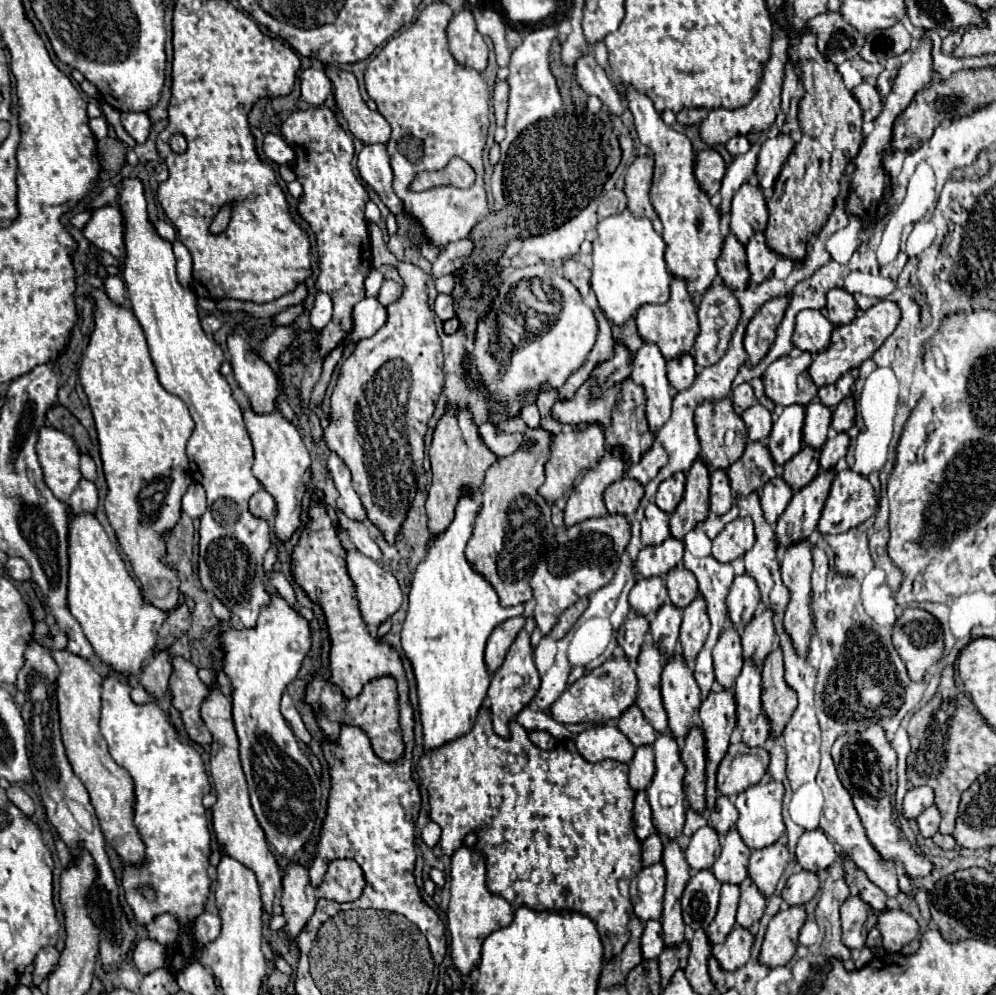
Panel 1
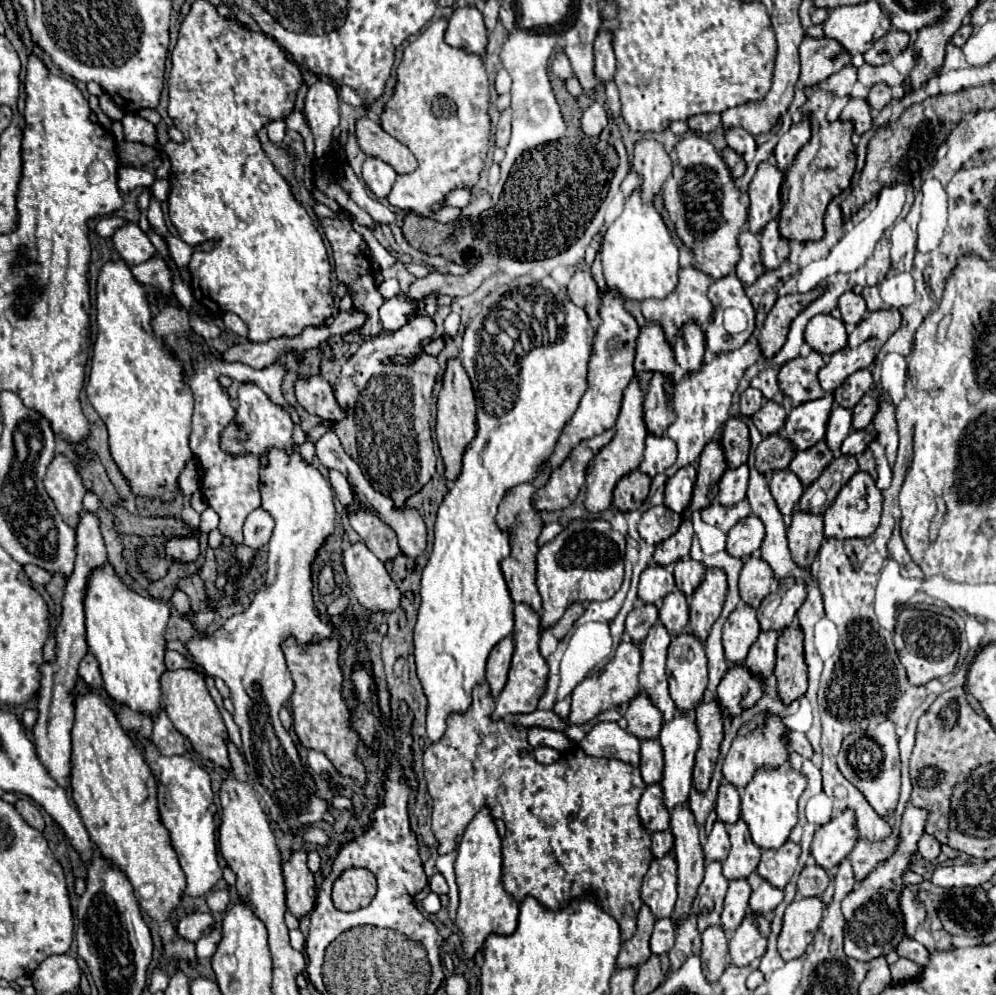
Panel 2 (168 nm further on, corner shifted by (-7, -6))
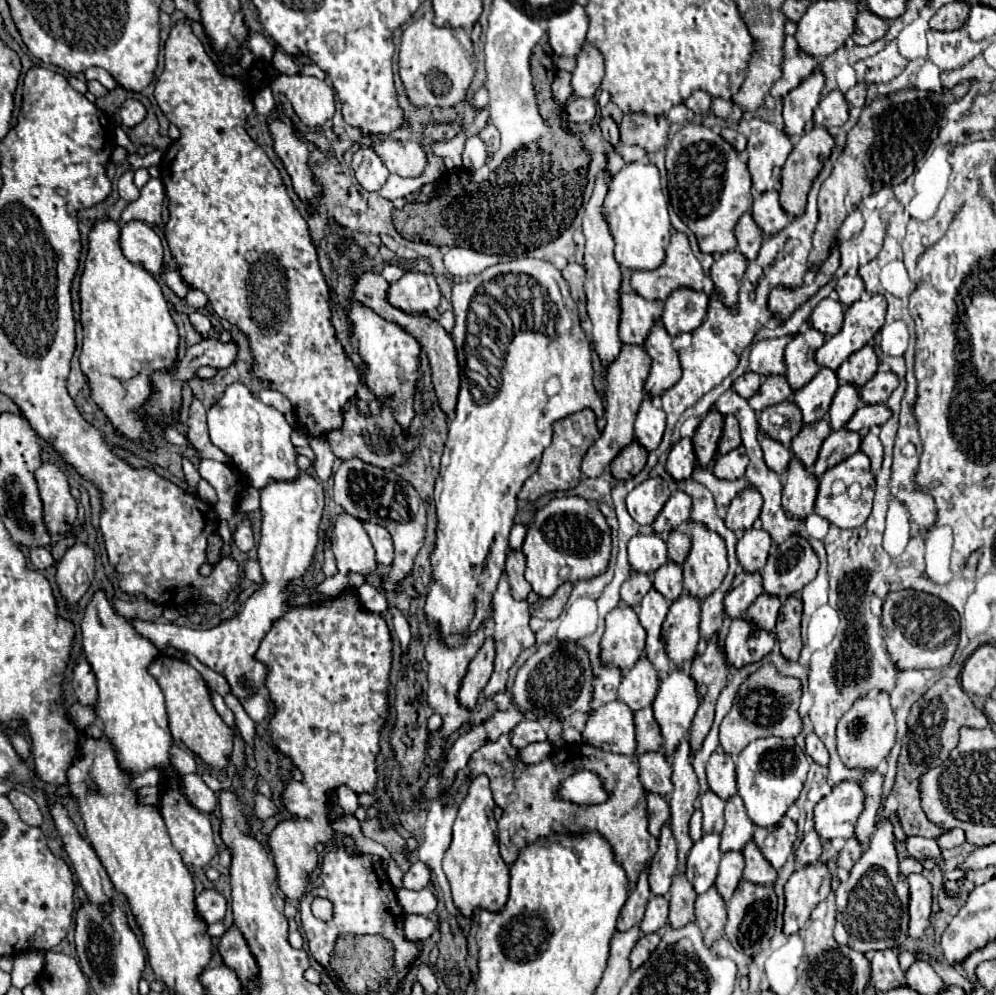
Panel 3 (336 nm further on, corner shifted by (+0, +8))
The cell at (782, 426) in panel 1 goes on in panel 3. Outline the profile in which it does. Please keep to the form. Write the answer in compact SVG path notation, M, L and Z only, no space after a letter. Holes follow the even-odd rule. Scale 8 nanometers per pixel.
M820 368L820 372L806 386L794 392L792 402L800 408L804 424L818 422L826 416L836 390L838 390L836 372Z

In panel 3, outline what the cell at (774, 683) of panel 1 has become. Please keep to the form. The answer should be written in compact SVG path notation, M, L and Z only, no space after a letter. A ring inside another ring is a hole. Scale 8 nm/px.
M798 596L786 598L780 608L780 618L774 632L780 644L780 652L788 660L798 660L800 650L802 650L800 618L802 618L802 600Z

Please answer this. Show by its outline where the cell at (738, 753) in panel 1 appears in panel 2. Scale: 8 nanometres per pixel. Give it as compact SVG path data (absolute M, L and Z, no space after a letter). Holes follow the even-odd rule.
M761 712L747 724L743 724L731 742L731 748L729 748L725 764L723 764L725 780L743 788L743 786L747 786L747 780L751 780L751 772L755 772L755 768L759 768L759 764L771 764L771 768L781 766L789 758L785 734L787 734L787 726L785 726L783 718L777 714L769 714L769 712Z

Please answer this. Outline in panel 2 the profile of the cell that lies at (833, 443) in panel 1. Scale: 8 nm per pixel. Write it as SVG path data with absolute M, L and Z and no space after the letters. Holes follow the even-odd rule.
M873 428L853 430L853 432L845 438L845 442L843 442L843 446L841 446L841 452L843 452L843 454L861 454L861 452L869 446L869 442L873 442L873 440L875 440L875 430L873 430Z

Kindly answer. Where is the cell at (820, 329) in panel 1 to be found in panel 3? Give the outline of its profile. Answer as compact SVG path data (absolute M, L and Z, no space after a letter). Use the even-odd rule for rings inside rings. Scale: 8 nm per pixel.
M824 298L810 314L810 326L818 332L822 332L826 338L840 332L842 326L842 304L834 298Z

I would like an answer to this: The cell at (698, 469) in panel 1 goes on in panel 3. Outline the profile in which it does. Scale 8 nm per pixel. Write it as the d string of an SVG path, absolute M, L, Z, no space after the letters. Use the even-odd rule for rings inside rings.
M710 410L706 414L706 418L702 420L702 424L698 426L692 444L694 444L694 452L696 452L696 460L700 468L708 468L712 458L718 452L718 440L722 434L722 424L724 424L724 416L720 412Z

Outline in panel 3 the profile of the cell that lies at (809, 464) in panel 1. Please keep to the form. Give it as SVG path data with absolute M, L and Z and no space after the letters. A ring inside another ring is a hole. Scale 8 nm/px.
M826 420L814 422L814 424L806 424L800 434L792 440L792 454L806 466L806 470L812 470L816 458L818 458L818 450L822 446L822 442L830 436L830 426Z

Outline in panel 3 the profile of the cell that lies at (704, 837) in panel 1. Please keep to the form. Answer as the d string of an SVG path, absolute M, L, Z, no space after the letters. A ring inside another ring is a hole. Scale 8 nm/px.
M712 790L700 796L704 814L704 834L720 834L724 828L724 800L720 800Z

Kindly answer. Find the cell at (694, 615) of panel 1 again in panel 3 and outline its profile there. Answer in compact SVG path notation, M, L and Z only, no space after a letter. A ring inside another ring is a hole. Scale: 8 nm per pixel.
M692 524L692 550L682 564L684 568L684 590L704 600L712 590L720 588L720 582L724 580L724 574L728 572L728 560L726 560L726 546L722 538L710 530L706 530L700 524Z

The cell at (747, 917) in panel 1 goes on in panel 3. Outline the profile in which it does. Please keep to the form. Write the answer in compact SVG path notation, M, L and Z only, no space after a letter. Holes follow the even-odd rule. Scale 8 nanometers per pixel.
M750 840L746 844L746 848L742 850L744 860L746 860L746 868L744 868L744 880L766 886L772 884L776 880L776 870L772 868L772 864L762 856L762 852L758 850L758 846Z

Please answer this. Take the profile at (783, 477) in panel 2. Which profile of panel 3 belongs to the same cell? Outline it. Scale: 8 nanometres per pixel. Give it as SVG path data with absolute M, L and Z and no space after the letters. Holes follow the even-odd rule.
M762 432L758 434L758 442L764 452L764 462L772 472L776 472L780 476L784 470L788 470L790 460L792 460L792 454L788 448L784 448L780 442L764 436Z

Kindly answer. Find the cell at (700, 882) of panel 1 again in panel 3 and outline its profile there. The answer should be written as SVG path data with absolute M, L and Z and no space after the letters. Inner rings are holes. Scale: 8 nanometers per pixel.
M704 834L702 840L694 842L690 850L688 864L686 864L686 878L694 886L694 892L698 896L714 886L718 864L722 858L718 844L720 844L718 834Z

